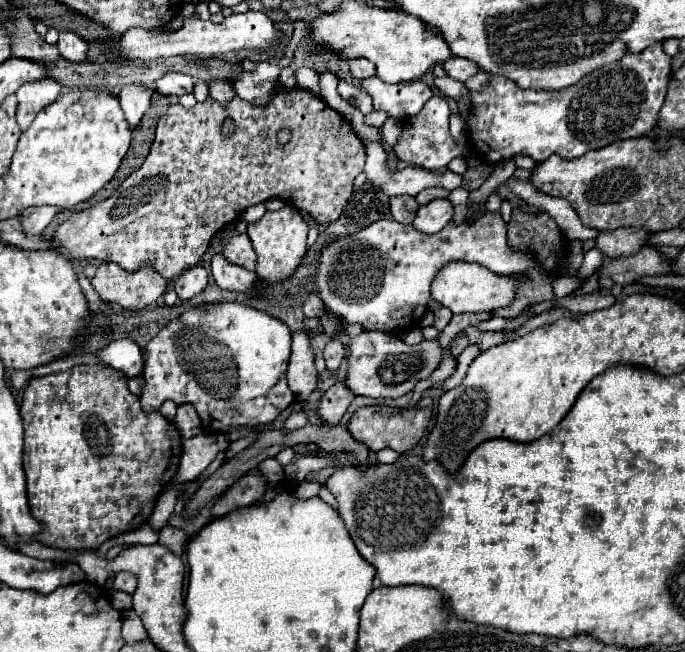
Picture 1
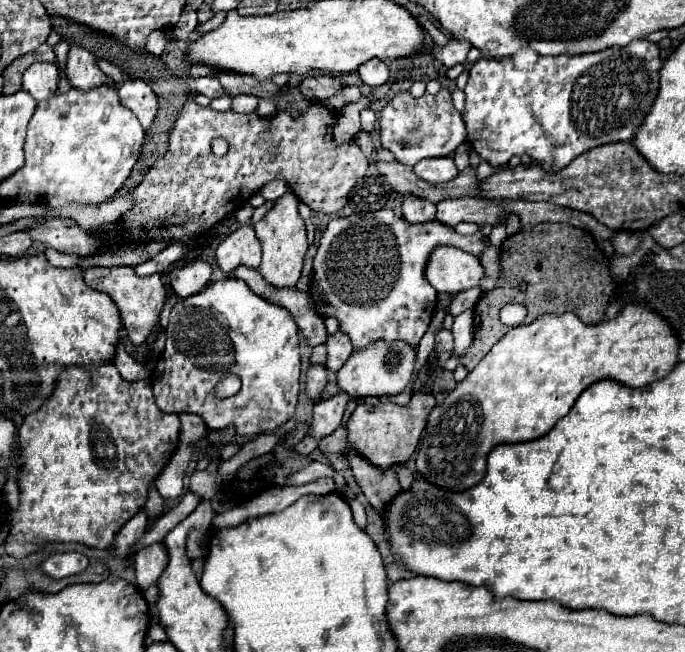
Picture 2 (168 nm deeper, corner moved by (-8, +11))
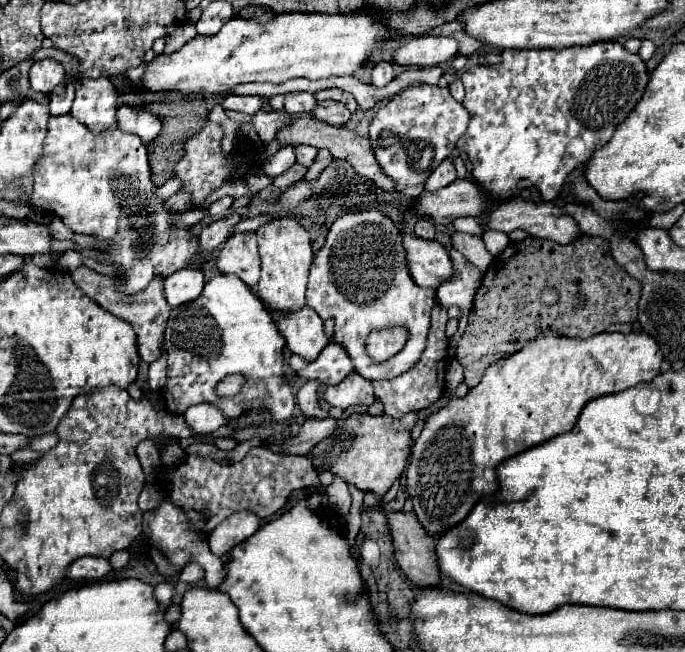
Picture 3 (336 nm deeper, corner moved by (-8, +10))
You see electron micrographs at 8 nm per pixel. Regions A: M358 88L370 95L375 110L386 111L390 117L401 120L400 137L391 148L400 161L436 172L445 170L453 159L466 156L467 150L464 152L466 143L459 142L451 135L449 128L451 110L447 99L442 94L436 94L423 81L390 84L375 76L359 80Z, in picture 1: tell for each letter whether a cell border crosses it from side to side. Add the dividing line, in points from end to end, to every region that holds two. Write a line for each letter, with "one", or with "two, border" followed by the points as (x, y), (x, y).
A: two, border (435, 93), (418, 111), (401, 120)

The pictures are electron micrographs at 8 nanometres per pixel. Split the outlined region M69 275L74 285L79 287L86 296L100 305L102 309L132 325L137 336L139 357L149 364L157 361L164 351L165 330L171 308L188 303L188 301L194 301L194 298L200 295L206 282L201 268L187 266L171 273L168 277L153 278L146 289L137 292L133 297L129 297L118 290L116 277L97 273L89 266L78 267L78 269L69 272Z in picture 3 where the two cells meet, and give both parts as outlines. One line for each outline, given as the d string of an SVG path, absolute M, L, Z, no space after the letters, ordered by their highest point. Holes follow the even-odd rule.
M81 266L69 272L69 275L76 287L79 287L86 296L100 305L102 309L108 311L132 325L137 336L138 353L141 360L146 363L157 361L164 351L165 330L170 316L170 304L164 298L163 281L164 278L155 277L152 282L133 297L124 295L117 288L117 279L111 275L97 273L89 266Z
M201 268L179 269L163 281L164 298L171 308L178 307L188 301L194 301L205 285L205 275Z

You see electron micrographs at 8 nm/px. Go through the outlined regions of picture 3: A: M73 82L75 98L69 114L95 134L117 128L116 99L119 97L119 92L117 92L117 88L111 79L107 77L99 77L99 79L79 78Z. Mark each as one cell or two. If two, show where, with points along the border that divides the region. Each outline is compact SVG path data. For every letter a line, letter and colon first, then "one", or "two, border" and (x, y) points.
A: one

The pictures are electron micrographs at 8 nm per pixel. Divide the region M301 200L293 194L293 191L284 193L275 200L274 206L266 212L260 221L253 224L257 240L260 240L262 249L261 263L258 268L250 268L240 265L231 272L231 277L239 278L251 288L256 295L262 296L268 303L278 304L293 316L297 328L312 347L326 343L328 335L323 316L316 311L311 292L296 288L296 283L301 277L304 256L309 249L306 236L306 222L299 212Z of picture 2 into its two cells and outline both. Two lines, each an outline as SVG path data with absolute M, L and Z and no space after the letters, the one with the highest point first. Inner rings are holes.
M293 191L286 192L275 200L274 206L260 221L253 224L262 249L261 263L257 270L260 270L268 284L277 286L277 288L296 287L296 283L301 277L304 256L309 249L306 222L299 212L300 203L301 200L293 194Z
M243 265L235 268L230 276L248 284L256 295L262 296L268 303L278 304L288 311L307 340L307 344L314 347L326 343L329 334L326 333L323 316L316 311L311 292L303 292L296 287L277 288L268 284L260 270Z

